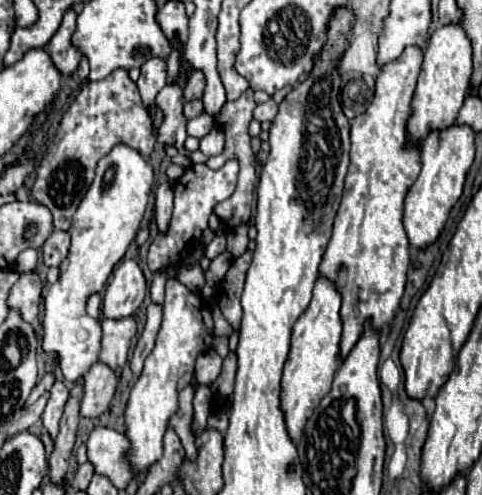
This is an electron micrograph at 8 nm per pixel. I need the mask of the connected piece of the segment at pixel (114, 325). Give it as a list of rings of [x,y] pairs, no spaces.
[[[131,316],[127,320],[107,320],[107,318],[103,318],[101,330],[103,330],[103,338],[101,338],[99,362],[107,364],[115,372],[115,376],[119,378],[121,370],[125,366],[125,360],[127,360],[131,338],[137,332],[137,324]]]

